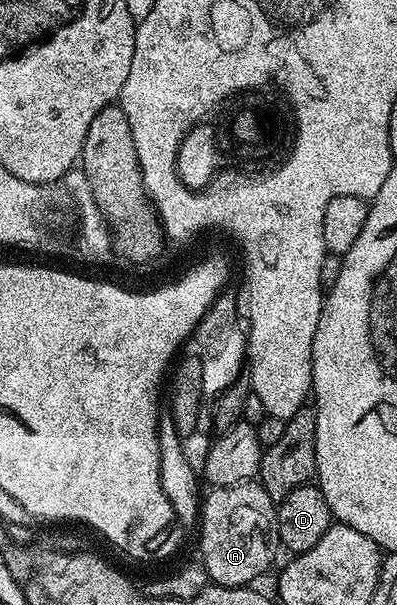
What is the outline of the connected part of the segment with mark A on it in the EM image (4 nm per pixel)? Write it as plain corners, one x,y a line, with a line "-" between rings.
253,480
251,482
243,482
237,486
217,486
209,489
207,493
203,495
202,505
200,507
200,516
198,519
198,531
200,530
200,555
198,555
199,561
206,568
209,579
217,586
248,586
255,578
260,578
268,570
268,565
272,562
272,542
277,541
276,537
276,508
277,503
267,492
264,491
264,487
260,485
259,481

